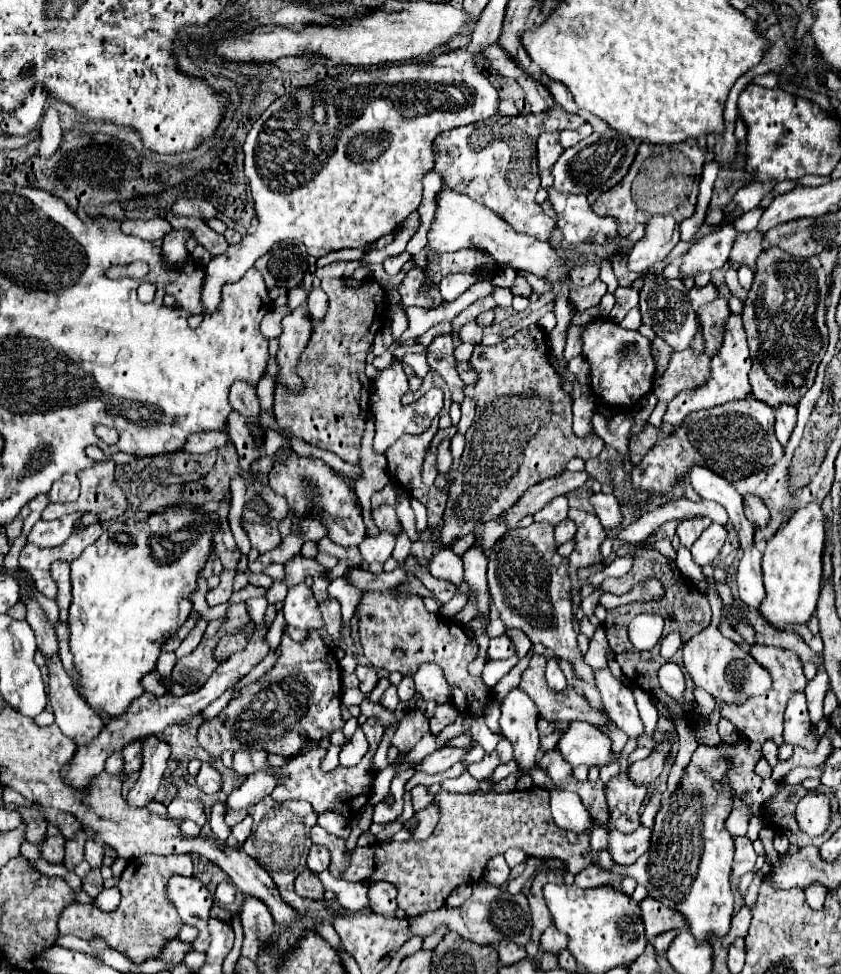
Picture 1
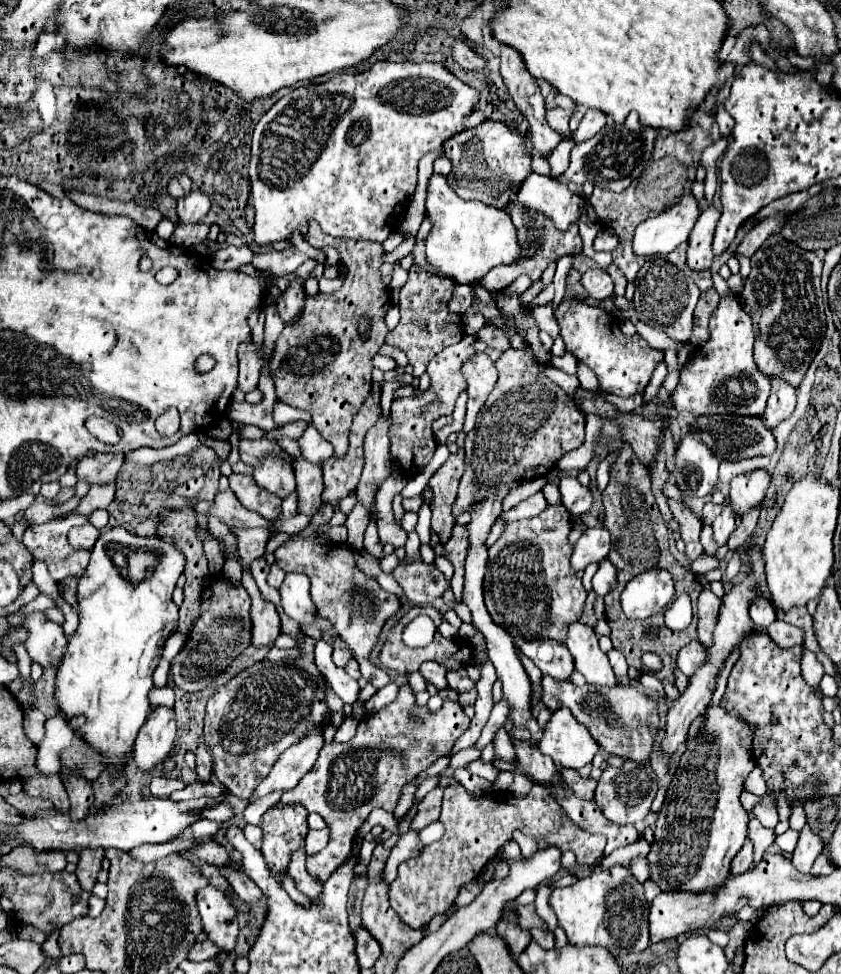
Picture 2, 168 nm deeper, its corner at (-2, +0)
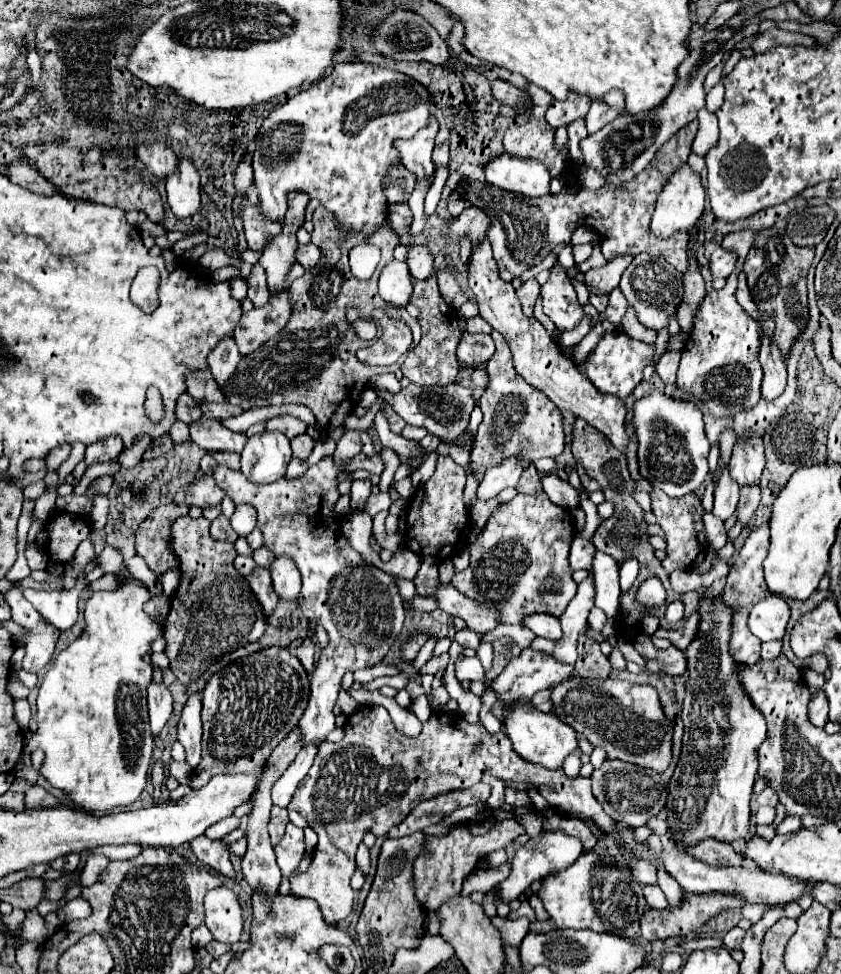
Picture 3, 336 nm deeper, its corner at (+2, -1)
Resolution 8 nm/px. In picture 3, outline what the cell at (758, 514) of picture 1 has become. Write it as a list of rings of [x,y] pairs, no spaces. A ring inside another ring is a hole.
[[[741,435],[733,447],[733,455],[729,461],[729,473],[739,485],[759,483],[761,471],[765,467],[763,441],[759,435],[745,437]]]

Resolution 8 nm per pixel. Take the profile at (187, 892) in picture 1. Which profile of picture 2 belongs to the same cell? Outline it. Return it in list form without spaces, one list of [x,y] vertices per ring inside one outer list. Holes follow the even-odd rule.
[[[203,886],[195,894],[199,916],[203,920],[203,932],[215,946],[219,946],[225,952],[233,952],[239,926],[237,926],[237,916],[235,908],[231,906],[229,898],[213,888],[213,886]]]

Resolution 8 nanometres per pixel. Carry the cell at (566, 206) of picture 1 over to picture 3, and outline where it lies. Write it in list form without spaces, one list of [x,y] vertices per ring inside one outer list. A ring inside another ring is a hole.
[[[503,153],[483,165],[487,181],[499,189],[527,197],[549,195],[549,171],[537,159],[521,159]]]

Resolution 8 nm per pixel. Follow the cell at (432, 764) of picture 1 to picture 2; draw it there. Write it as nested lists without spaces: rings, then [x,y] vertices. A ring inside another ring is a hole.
[[[501,700],[499,704],[495,704],[495,706],[493,706],[491,716],[489,716],[489,722],[485,724],[485,728],[483,728],[481,736],[479,736],[479,740],[473,744],[473,748],[483,750],[483,748],[493,740],[495,732],[505,724],[505,720],[507,720],[507,702],[503,702],[503,700]]]

